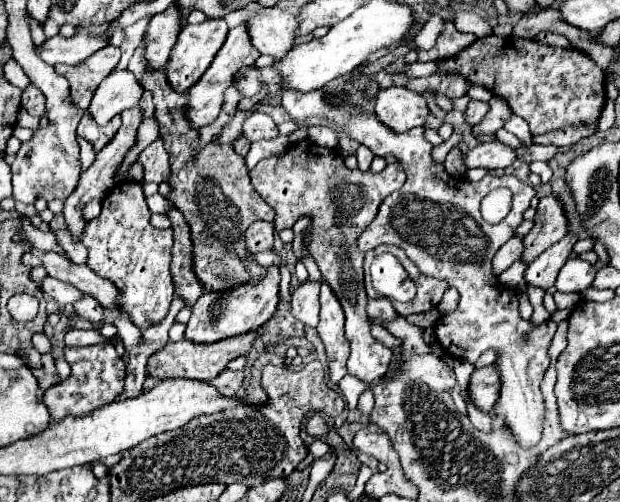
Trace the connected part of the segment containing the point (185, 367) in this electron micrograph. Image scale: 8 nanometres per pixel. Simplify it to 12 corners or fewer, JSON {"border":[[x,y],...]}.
{"border":[[259,331],[195,347],[167,343],[147,361],[153,379],[211,381]]}

